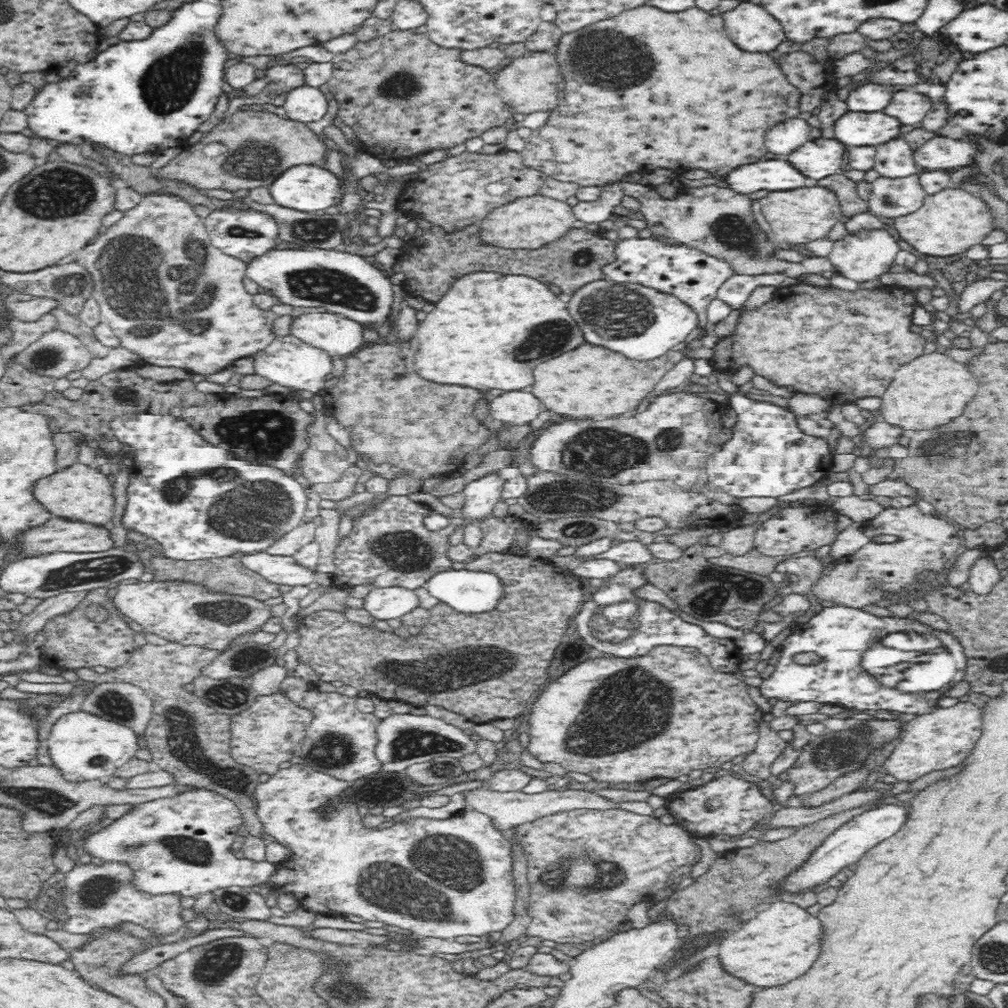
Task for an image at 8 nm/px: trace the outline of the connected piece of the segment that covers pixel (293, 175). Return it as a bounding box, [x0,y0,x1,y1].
[272,165,342,212]

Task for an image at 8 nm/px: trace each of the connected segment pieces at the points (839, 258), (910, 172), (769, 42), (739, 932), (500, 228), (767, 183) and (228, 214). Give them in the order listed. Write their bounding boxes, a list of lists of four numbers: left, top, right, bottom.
[[828,229,900,283],[874,140,921,178],[724,1,786,52],[717,898,820,988],[480,193,577,250],[724,160,810,192],[203,208,278,263]]

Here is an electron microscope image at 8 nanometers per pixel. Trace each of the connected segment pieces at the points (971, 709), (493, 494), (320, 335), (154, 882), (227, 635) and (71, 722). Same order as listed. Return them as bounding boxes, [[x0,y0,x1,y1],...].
[[884,701,982,782],[460,472,503,520],[290,311,365,358],[84,787,275,898],[112,580,271,649],[46,709,139,780]]

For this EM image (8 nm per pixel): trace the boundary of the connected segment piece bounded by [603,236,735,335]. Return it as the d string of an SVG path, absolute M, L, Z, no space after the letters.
M634 237L617 240L616 261L603 268L606 278L618 282L638 282L658 292L672 294L687 304L697 315L698 328L703 335L707 320L706 309L712 300L717 298L722 284L734 276L730 264L710 253L701 252L688 246L676 246L672 241L652 240Z

